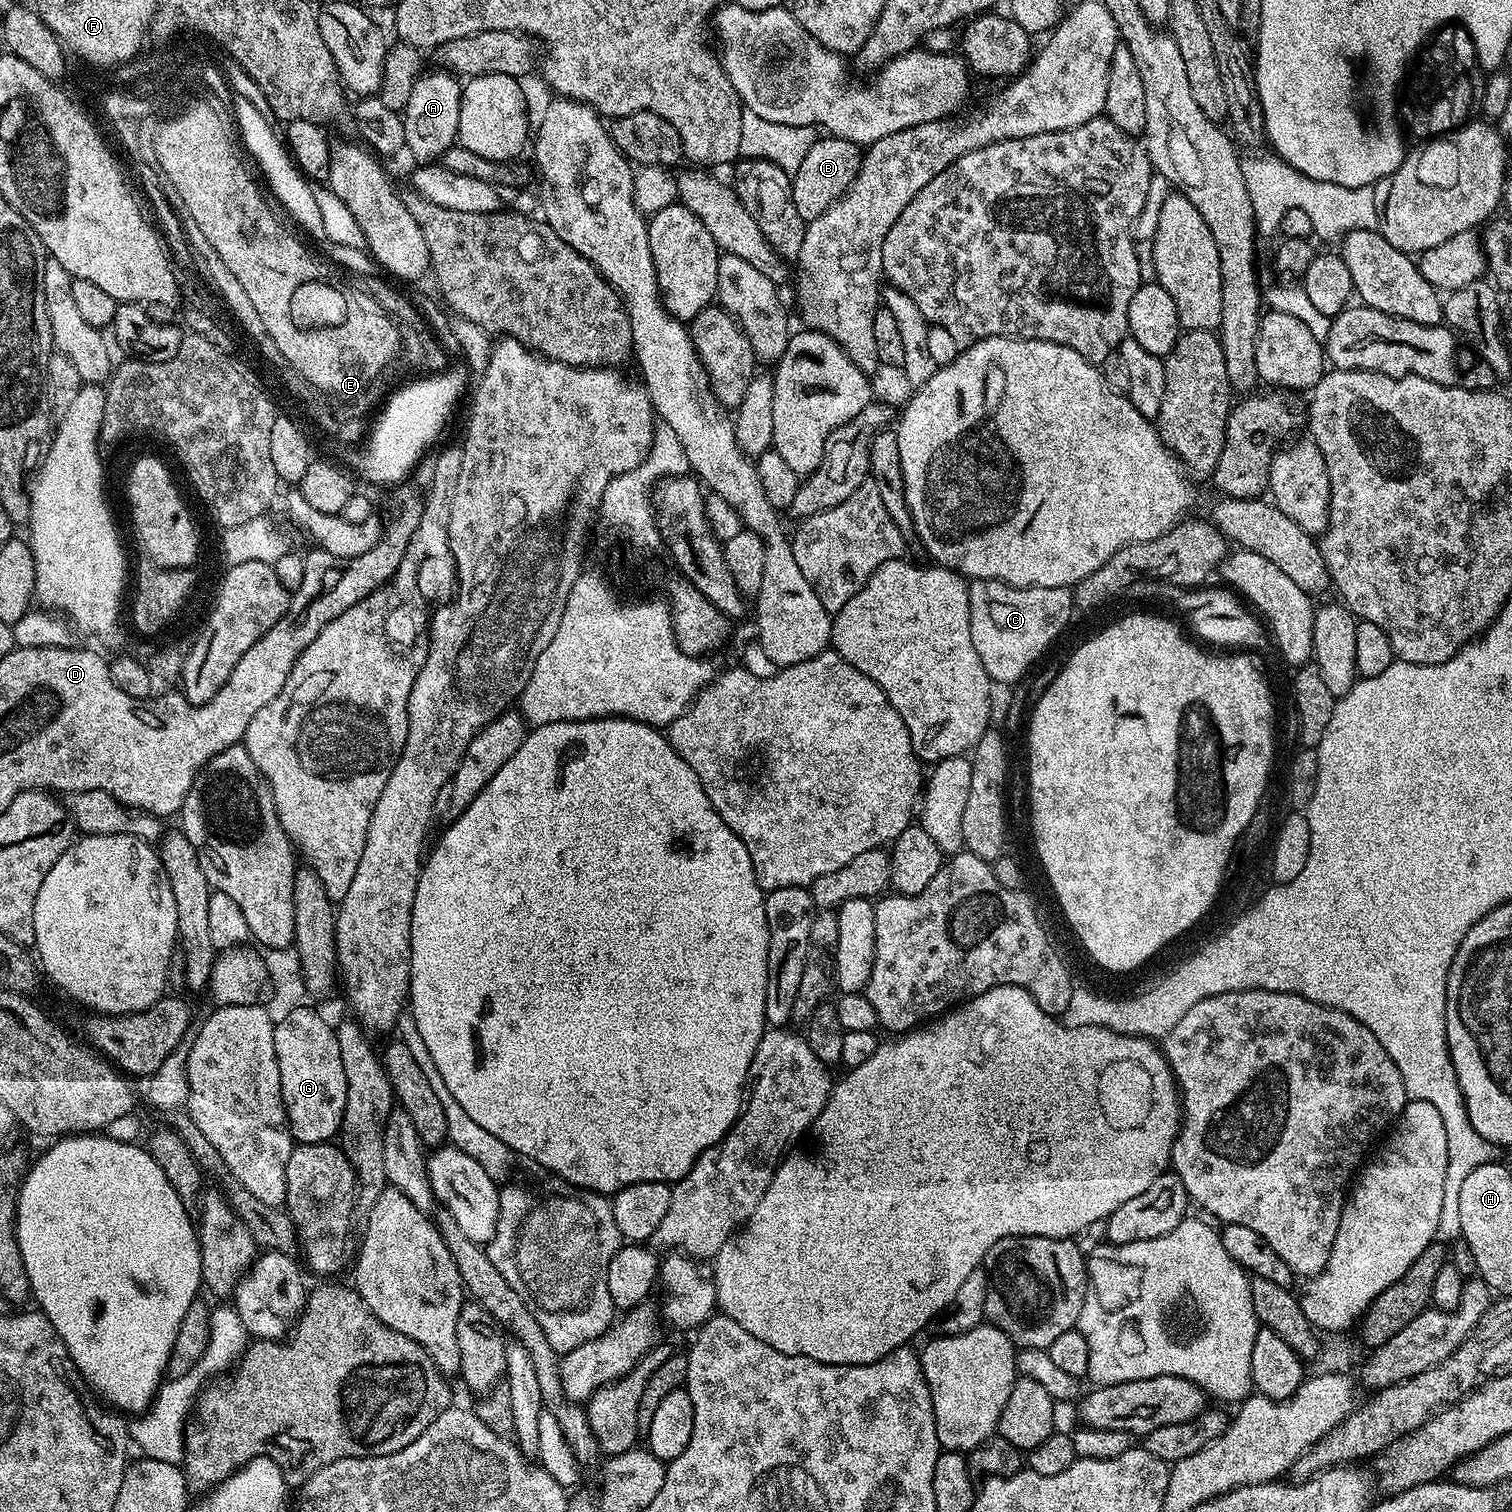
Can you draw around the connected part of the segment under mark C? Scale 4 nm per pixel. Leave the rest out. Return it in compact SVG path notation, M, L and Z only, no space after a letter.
M974 580L969 583L970 642L982 658L986 674L998 683L1015 685L1028 672L1028 667L1055 642L1074 613L1074 596L1066 588L1015 588L997 580Z

